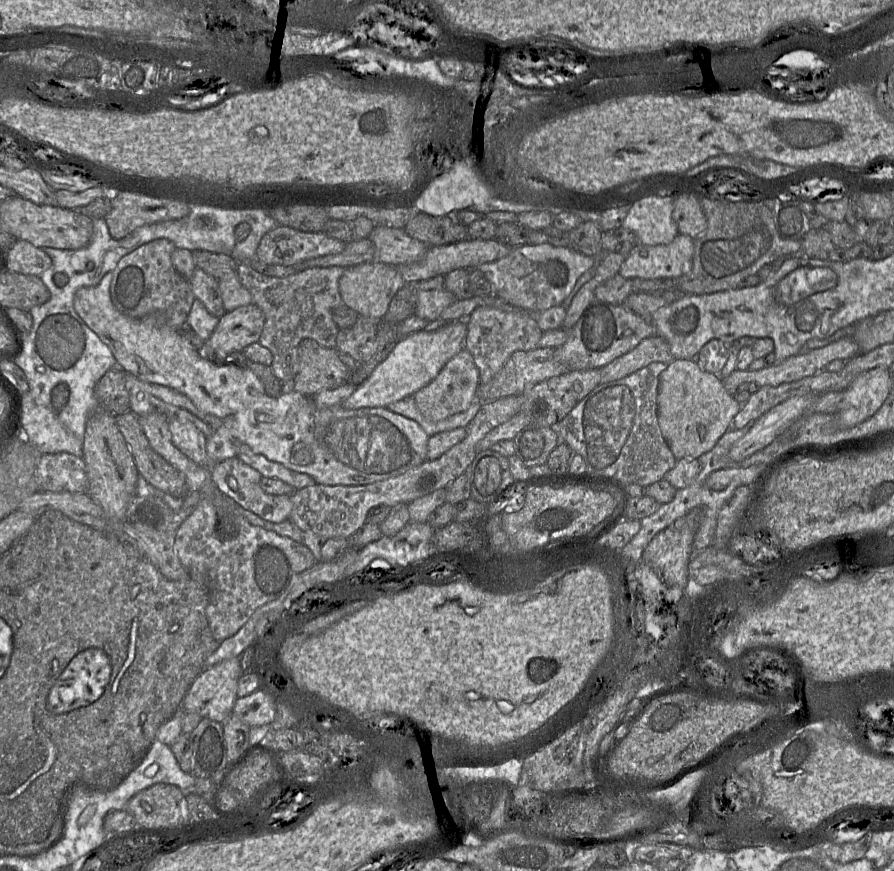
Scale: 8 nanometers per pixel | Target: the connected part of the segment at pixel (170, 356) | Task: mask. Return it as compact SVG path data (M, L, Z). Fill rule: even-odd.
M108 272L98 285L78 289L74 296L75 311L110 348L117 367L142 381L177 390L186 395L199 410L223 420L223 425L207 438L206 451L210 461L216 463L237 457L236 441L240 441L270 461L280 463L292 471L308 474L316 484L359 486L398 476L427 460L430 436L416 421L396 414L387 407L349 410L334 406L319 409L310 396L295 391L292 382L282 383L279 397L270 397L261 380L251 370L234 364L215 363L186 341L180 331L162 324L155 315L133 319L120 313L110 296L112 279L112 272Z

